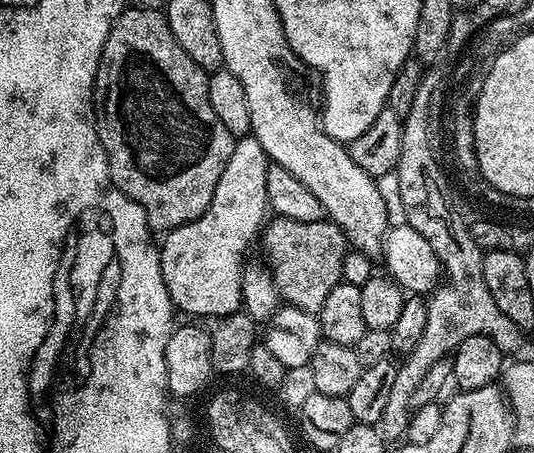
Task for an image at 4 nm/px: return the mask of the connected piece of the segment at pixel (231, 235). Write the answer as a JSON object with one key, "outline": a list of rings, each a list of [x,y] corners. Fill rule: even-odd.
{"outline":[[[253,135],[240,136],[233,147],[233,155],[229,155],[229,163],[225,163],[225,171],[221,171],[221,179],[217,183],[217,191],[213,191],[213,199],[205,211],[197,219],[187,225],[170,230],[162,238],[158,246],[161,275],[165,279],[165,287],[169,291],[169,299],[176,310],[188,313],[191,319],[224,317],[230,313],[240,312],[243,303],[243,266],[248,256],[247,248],[251,240],[260,236],[269,213],[265,179],[269,158],[261,147],[261,143]]]}

